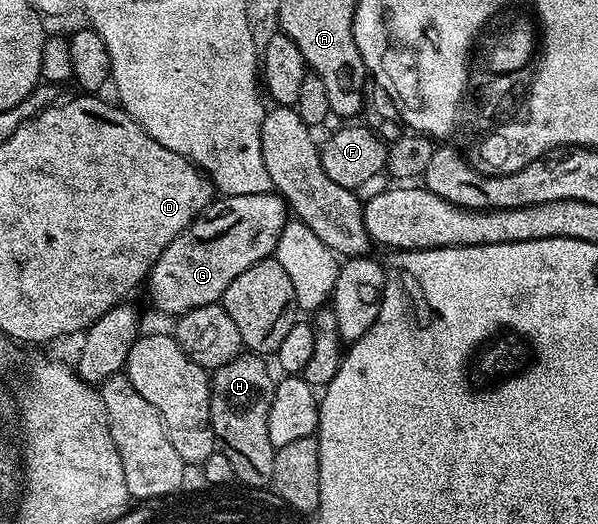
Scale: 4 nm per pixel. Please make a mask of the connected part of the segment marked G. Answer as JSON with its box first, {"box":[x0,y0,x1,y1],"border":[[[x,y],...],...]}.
{"box":[148,192,288,316],"border":[[[277,192],[244,196],[227,194],[219,197],[198,214],[196,220],[192,220],[192,224],[188,224],[188,228],[180,232],[180,236],[176,236],[176,240],[172,240],[172,244],[168,244],[168,248],[164,248],[164,252],[156,260],[148,279],[151,304],[162,314],[181,316],[201,306],[221,303],[228,284],[232,284],[232,280],[236,280],[240,272],[248,272],[252,264],[273,255],[287,221],[288,207]]]}

